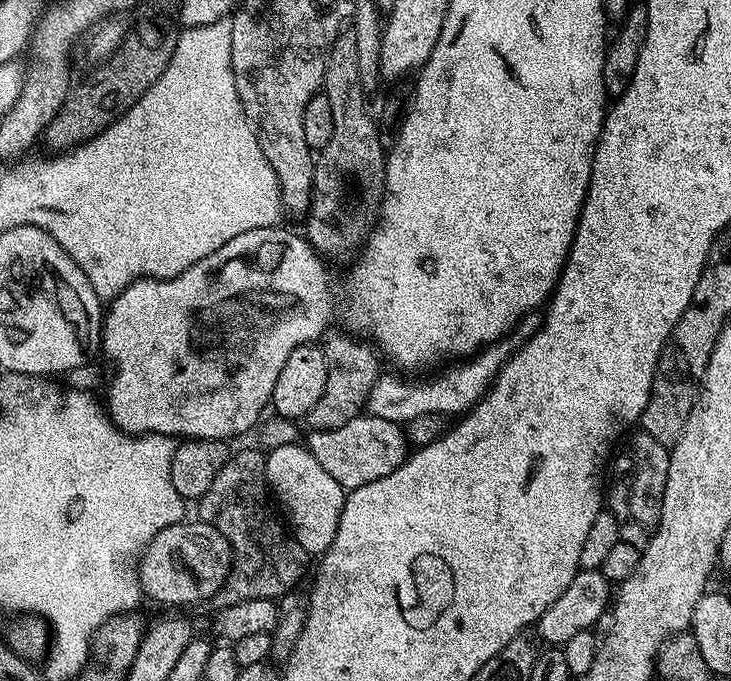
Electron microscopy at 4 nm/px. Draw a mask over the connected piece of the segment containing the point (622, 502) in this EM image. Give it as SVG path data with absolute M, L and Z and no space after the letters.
M636 430L636 433L629 438L628 445L621 450L620 457L616 461L614 461L615 459L611 461L610 476L612 472L612 481L609 484L607 481L606 484L606 508L607 511L614 514L614 518L618 522L618 530L623 543L642 550L656 533L656 527L660 521L662 498L666 490L666 478L670 470L669 455L669 449L662 442L650 438L650 434L646 434L642 430Z

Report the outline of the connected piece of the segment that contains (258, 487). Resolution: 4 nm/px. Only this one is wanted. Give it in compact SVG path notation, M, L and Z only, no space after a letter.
M252 448L235 451L214 478L213 485L198 501L199 519L214 525L232 547L232 569L228 572L228 581L214 597L217 609L225 608L227 604L250 602L254 598L275 602L299 585L296 583L303 578L310 563L308 552L298 546L295 535L268 505L266 460L263 451Z

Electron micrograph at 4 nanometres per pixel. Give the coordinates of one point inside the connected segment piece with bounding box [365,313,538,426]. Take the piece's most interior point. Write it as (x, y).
(459, 386)

